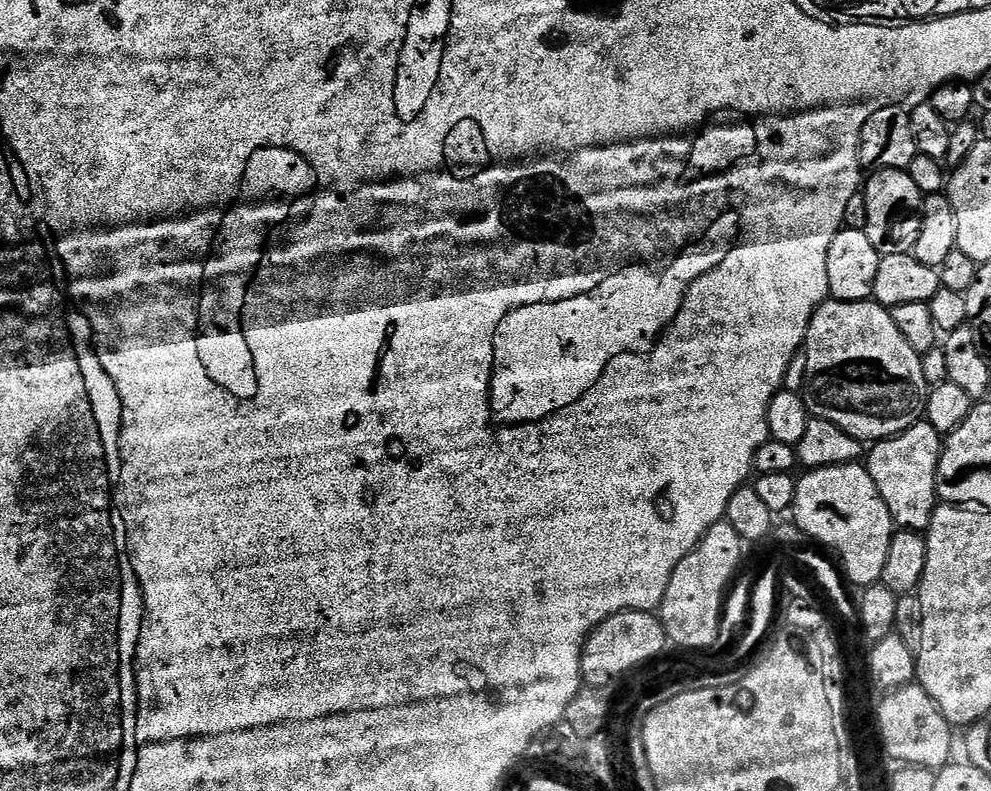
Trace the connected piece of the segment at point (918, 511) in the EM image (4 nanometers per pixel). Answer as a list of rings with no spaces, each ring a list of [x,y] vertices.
[[[921,422],[910,426],[905,432],[889,436],[886,440],[877,440],[867,449],[866,467],[870,478],[874,478],[874,486],[878,486],[878,494],[882,502],[886,502],[886,510],[890,510],[890,518],[897,529],[906,532],[927,533],[932,515],[938,507],[936,495],[936,471],[940,461],[942,438],[934,426]]]

